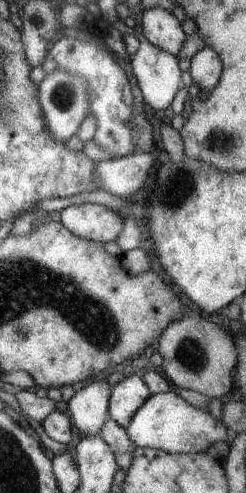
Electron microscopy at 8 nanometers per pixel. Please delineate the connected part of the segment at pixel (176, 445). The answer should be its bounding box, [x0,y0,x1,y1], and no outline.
[124,390,227,453]

